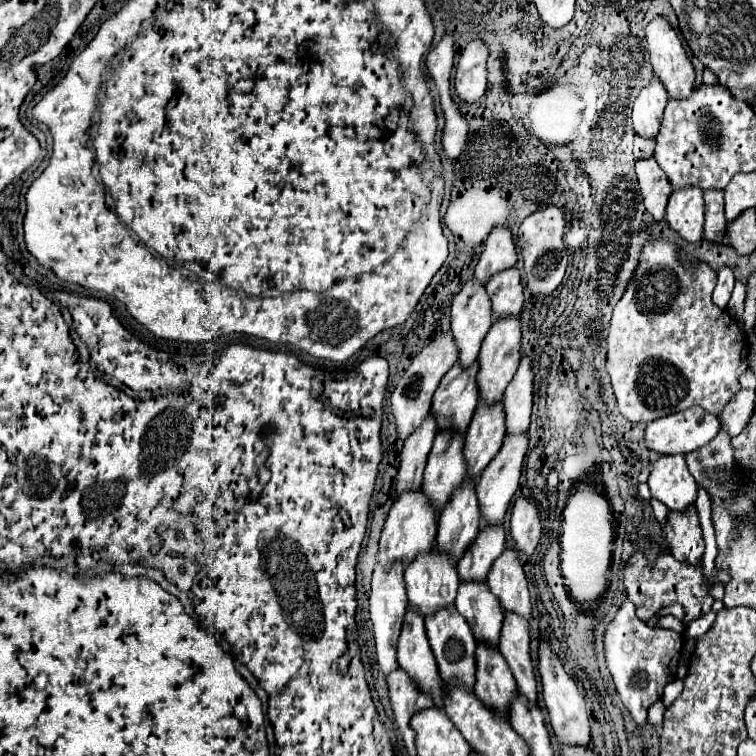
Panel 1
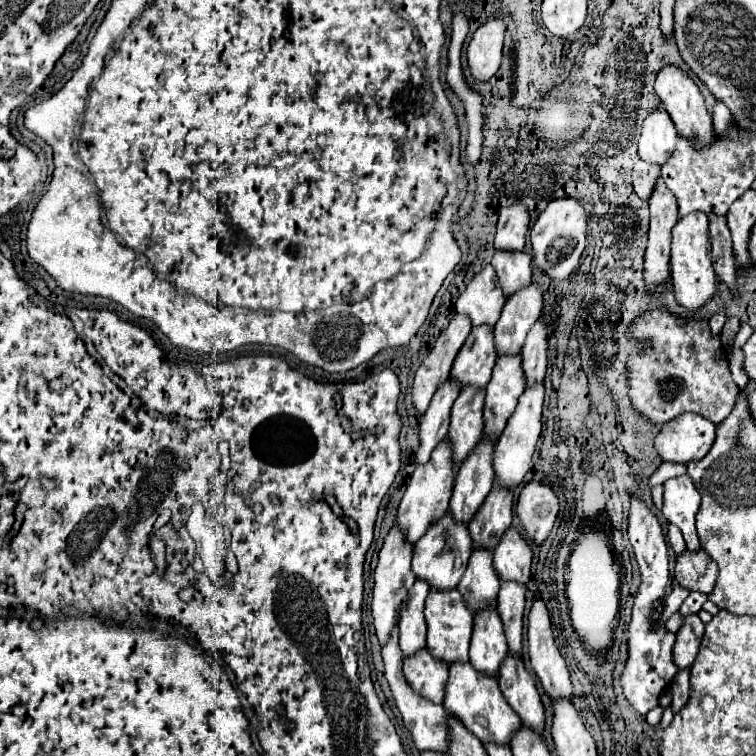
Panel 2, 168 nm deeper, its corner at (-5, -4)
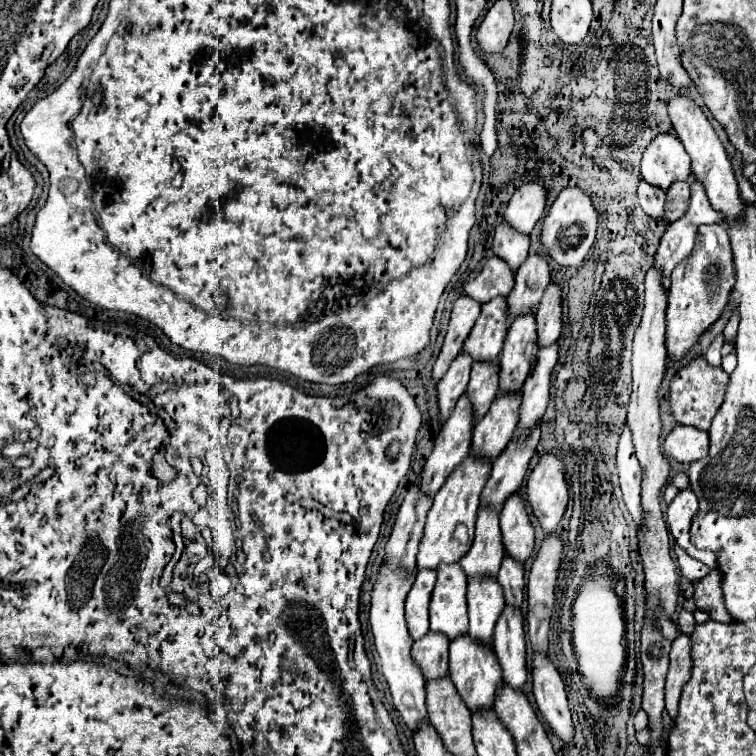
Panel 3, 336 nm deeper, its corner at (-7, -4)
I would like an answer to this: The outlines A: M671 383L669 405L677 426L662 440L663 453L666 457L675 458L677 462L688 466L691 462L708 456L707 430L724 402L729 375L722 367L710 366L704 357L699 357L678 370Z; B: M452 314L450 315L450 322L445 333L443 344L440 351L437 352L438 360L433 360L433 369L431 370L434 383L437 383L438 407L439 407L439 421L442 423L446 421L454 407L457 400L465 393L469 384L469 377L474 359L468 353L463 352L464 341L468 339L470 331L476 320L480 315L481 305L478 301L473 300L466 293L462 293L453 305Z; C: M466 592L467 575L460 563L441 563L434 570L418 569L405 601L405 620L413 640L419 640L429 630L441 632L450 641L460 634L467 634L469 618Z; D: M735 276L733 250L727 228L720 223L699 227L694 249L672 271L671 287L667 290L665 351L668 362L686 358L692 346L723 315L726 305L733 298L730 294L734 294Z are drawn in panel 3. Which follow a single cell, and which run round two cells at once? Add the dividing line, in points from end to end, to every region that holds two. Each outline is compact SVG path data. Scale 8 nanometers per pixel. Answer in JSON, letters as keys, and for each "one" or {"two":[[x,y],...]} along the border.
{"A":{"two":[[677,424],[698,427],[706,431]]},"B":{"two":[[462,351],[452,360],[445,373],[436,382]]},"C":{"two":[[435,569],[436,579],[428,603],[429,629]]},"D":"one"}

